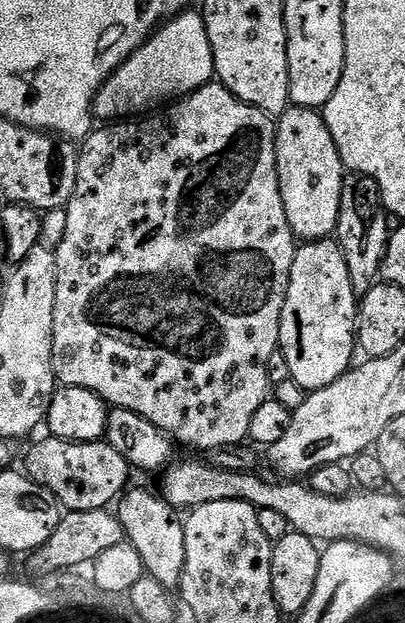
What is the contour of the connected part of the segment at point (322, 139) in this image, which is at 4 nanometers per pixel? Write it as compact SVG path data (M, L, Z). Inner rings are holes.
M292 106L276 122L276 167L286 208L286 220L300 240L324 240L335 235L346 177L344 161L323 117L304 106Z

